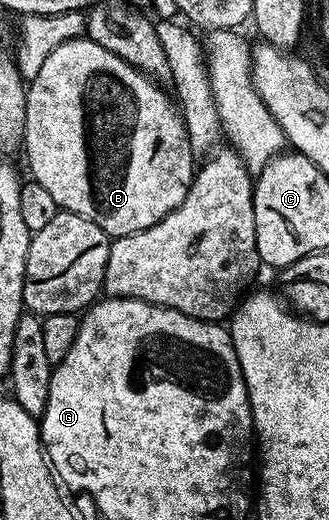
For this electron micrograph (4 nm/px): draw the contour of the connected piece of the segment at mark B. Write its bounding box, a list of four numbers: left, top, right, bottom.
[22,38,194,238]

